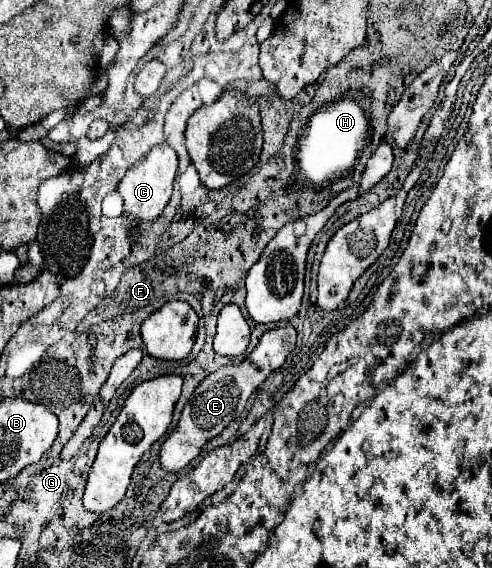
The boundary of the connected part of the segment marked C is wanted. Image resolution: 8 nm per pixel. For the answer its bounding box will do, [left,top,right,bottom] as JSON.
[117,143,177,221]

